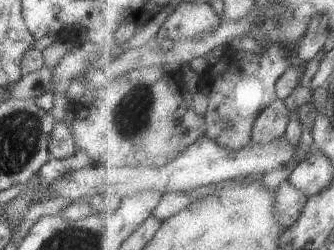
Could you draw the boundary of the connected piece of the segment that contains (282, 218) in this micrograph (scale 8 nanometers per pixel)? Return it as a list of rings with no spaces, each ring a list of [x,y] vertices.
[[[290,178],[276,188],[275,194],[278,196],[275,202],[275,219],[283,229],[290,230],[306,212],[309,194],[298,188]]]

